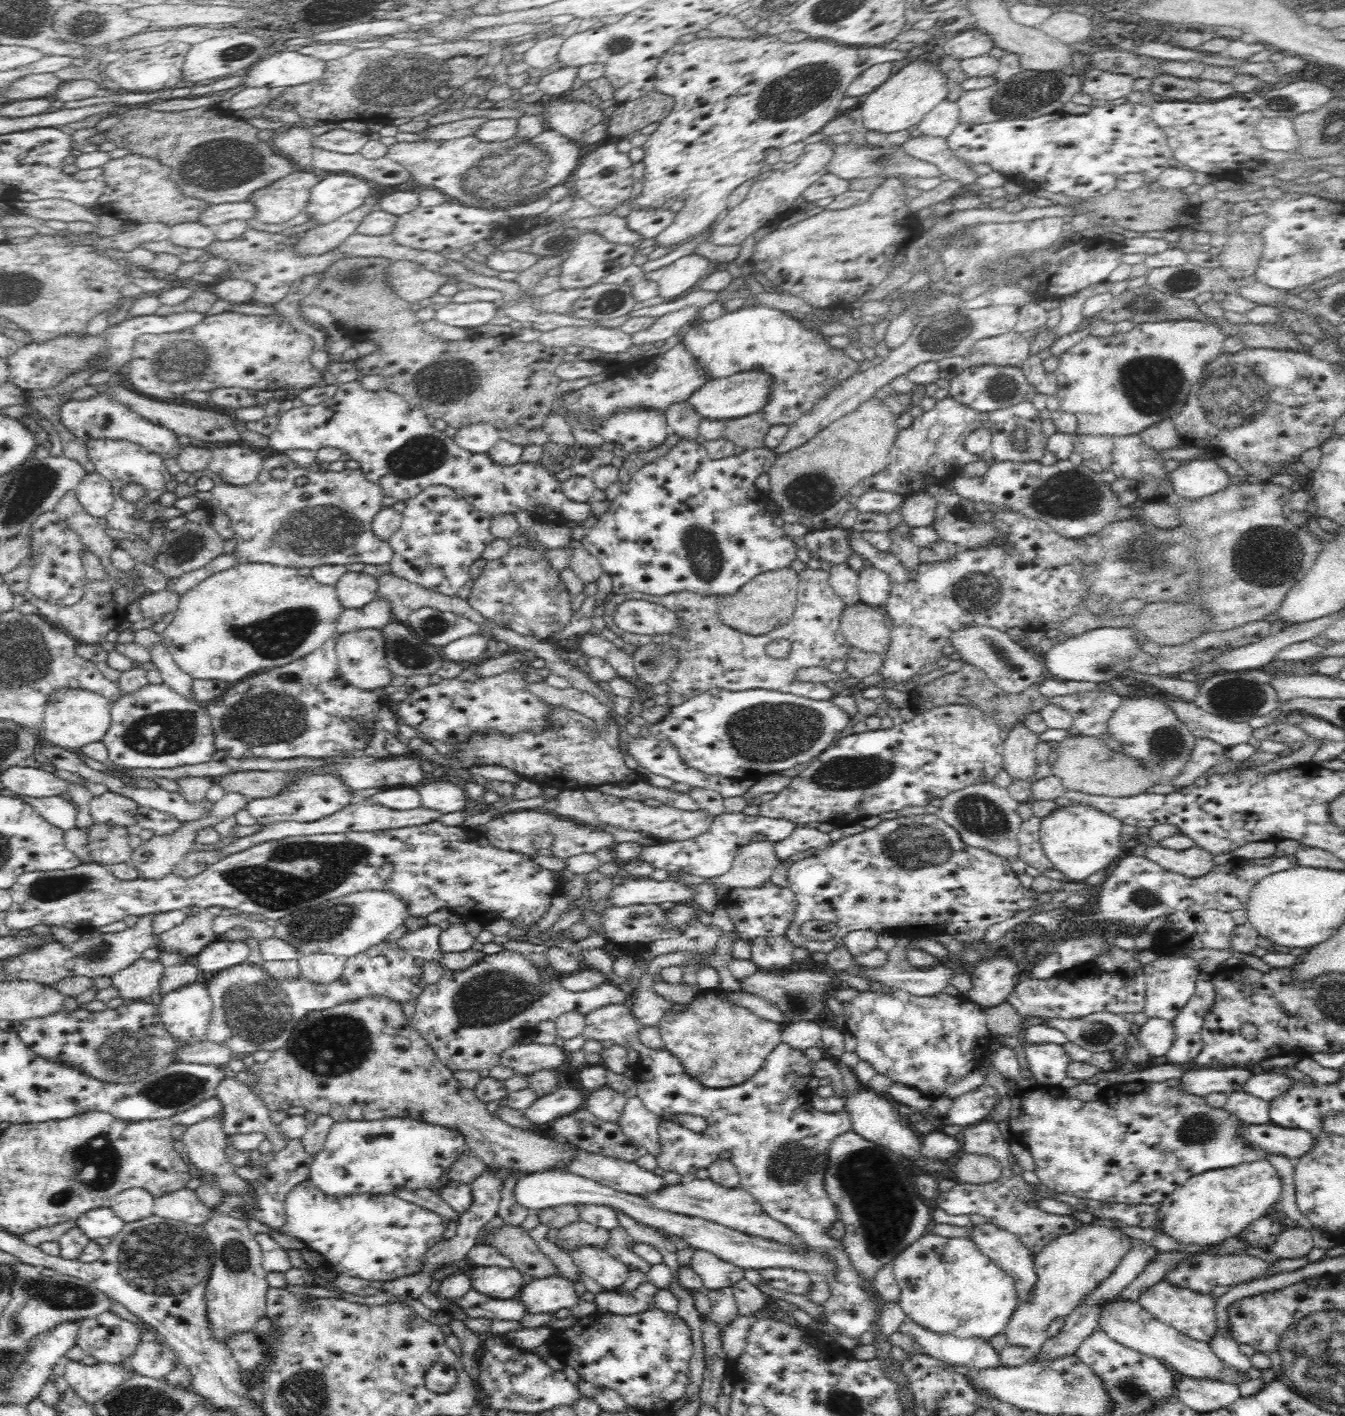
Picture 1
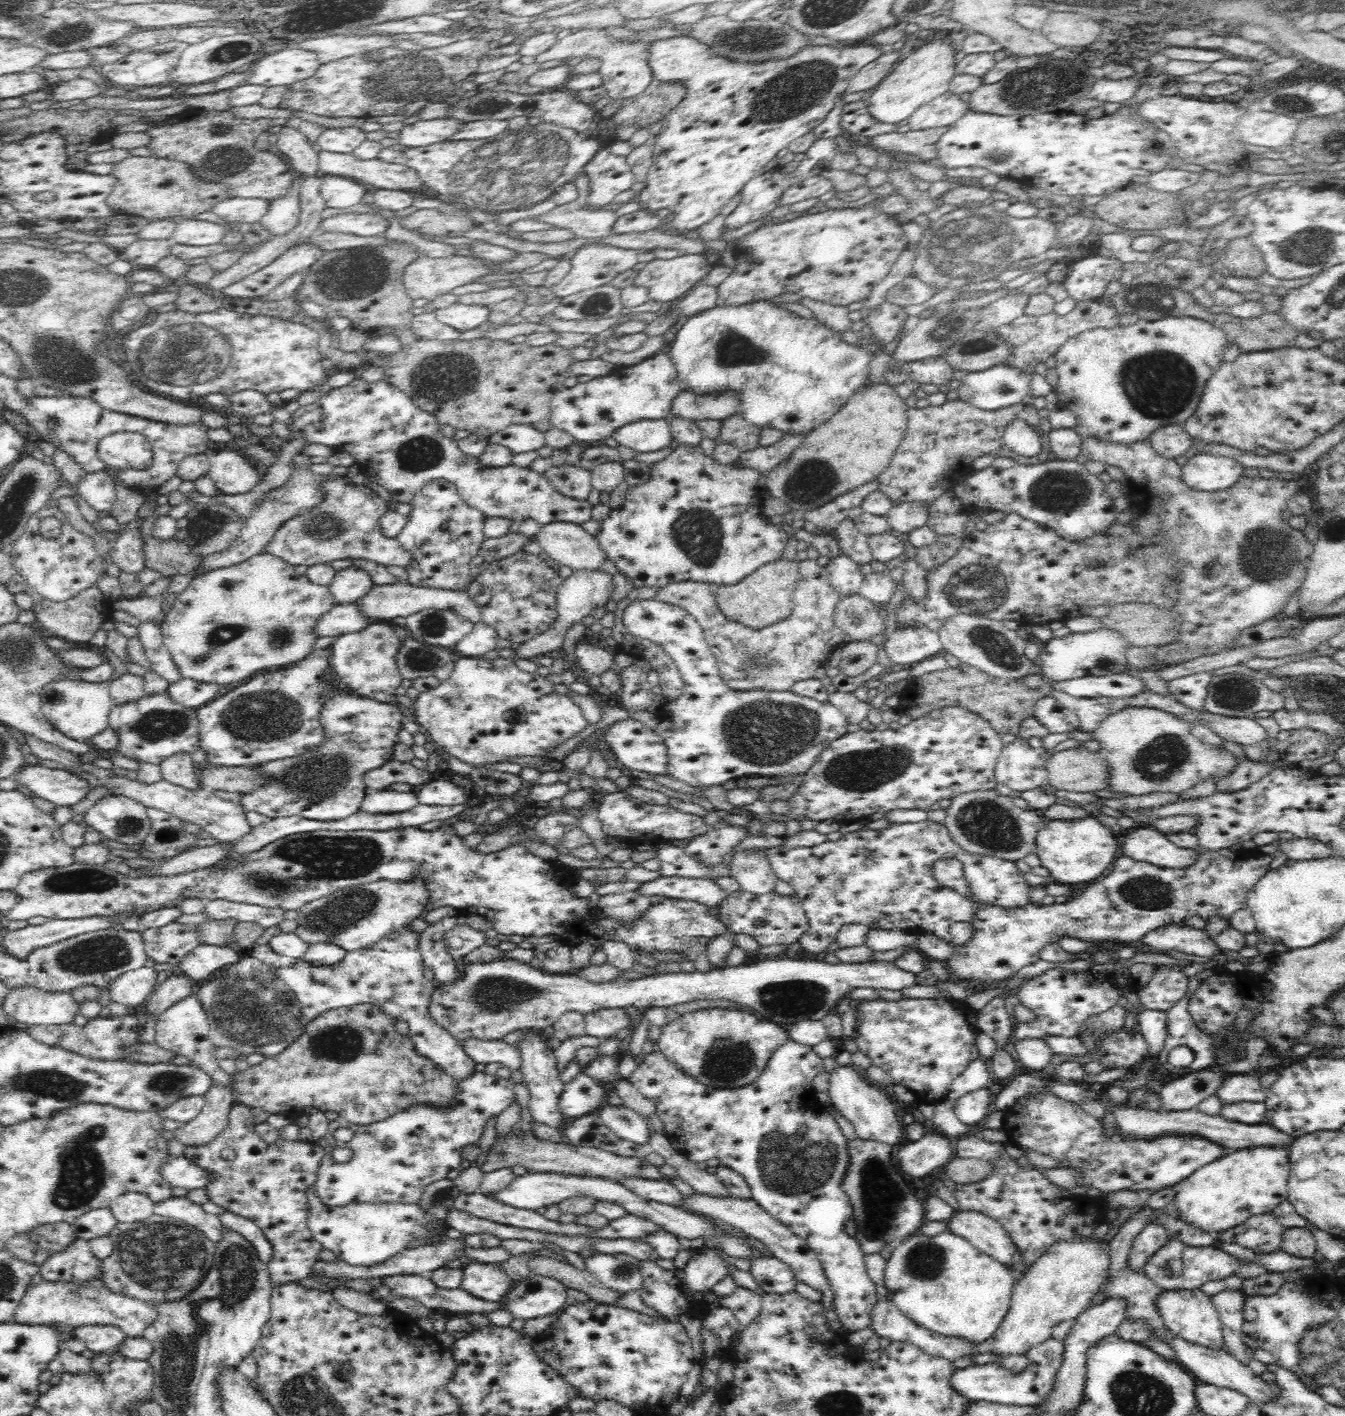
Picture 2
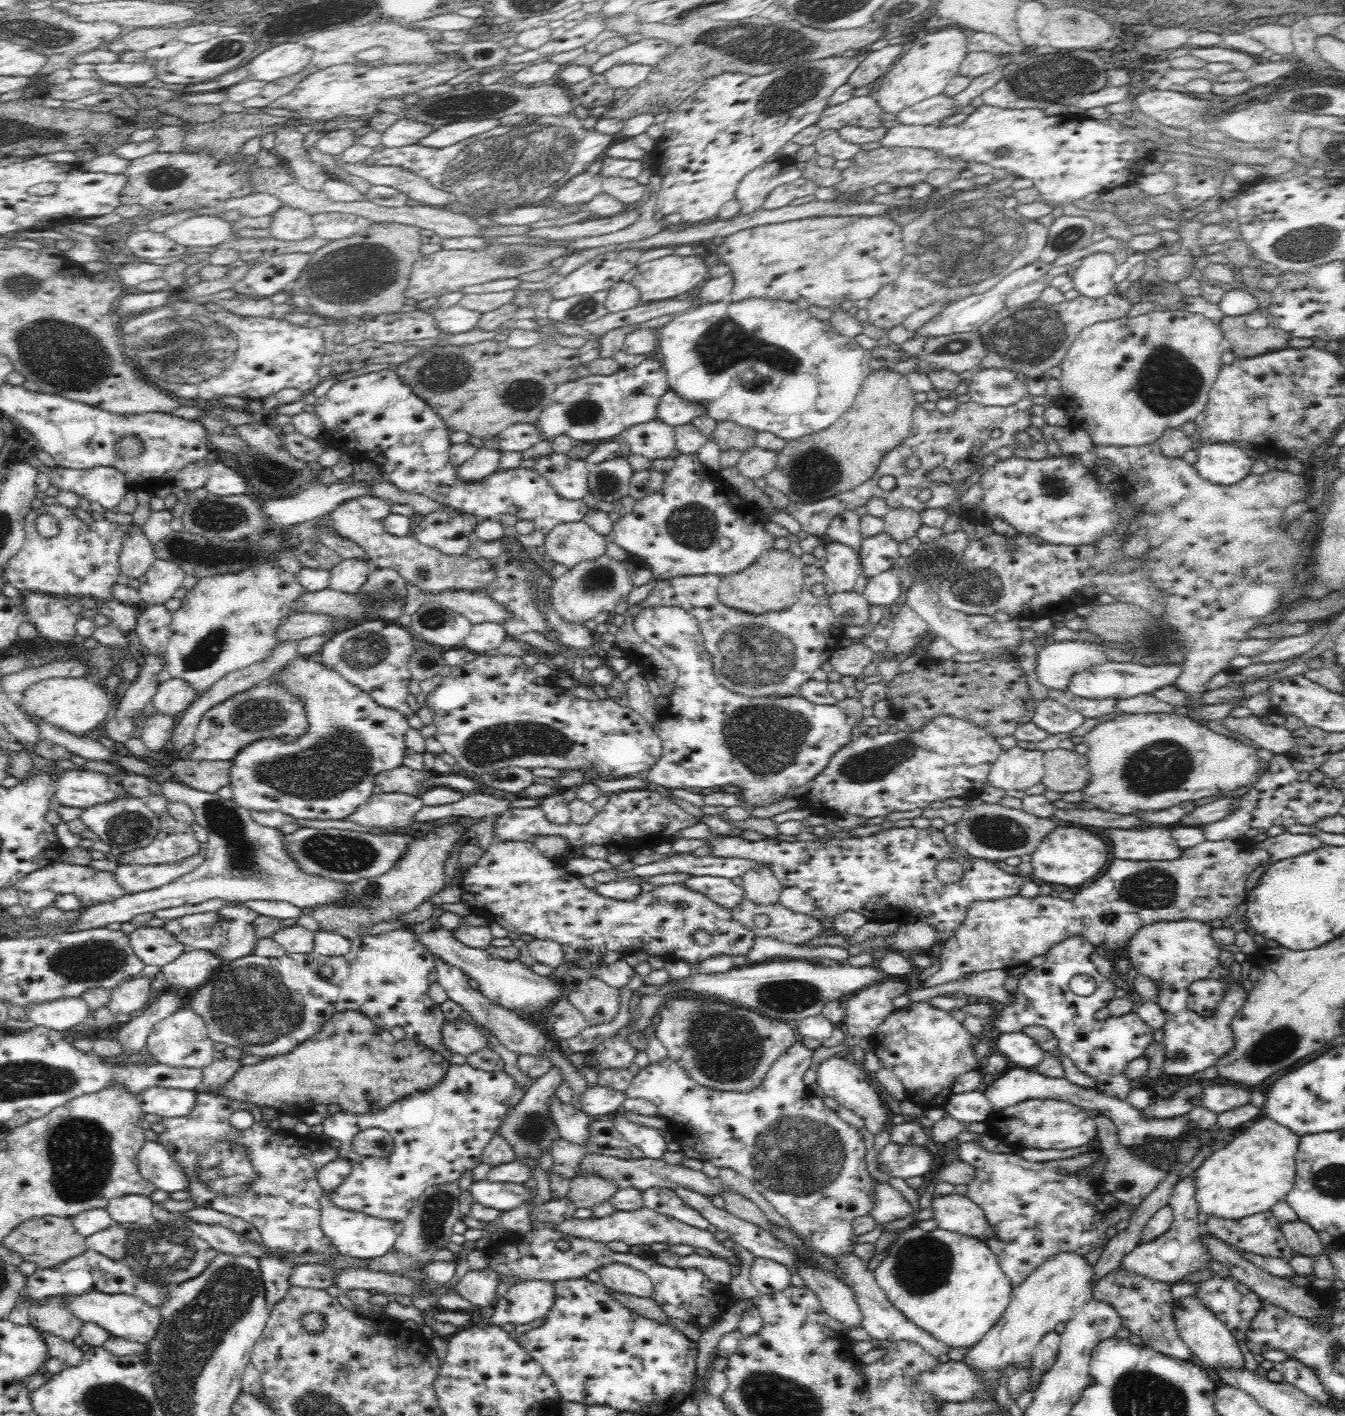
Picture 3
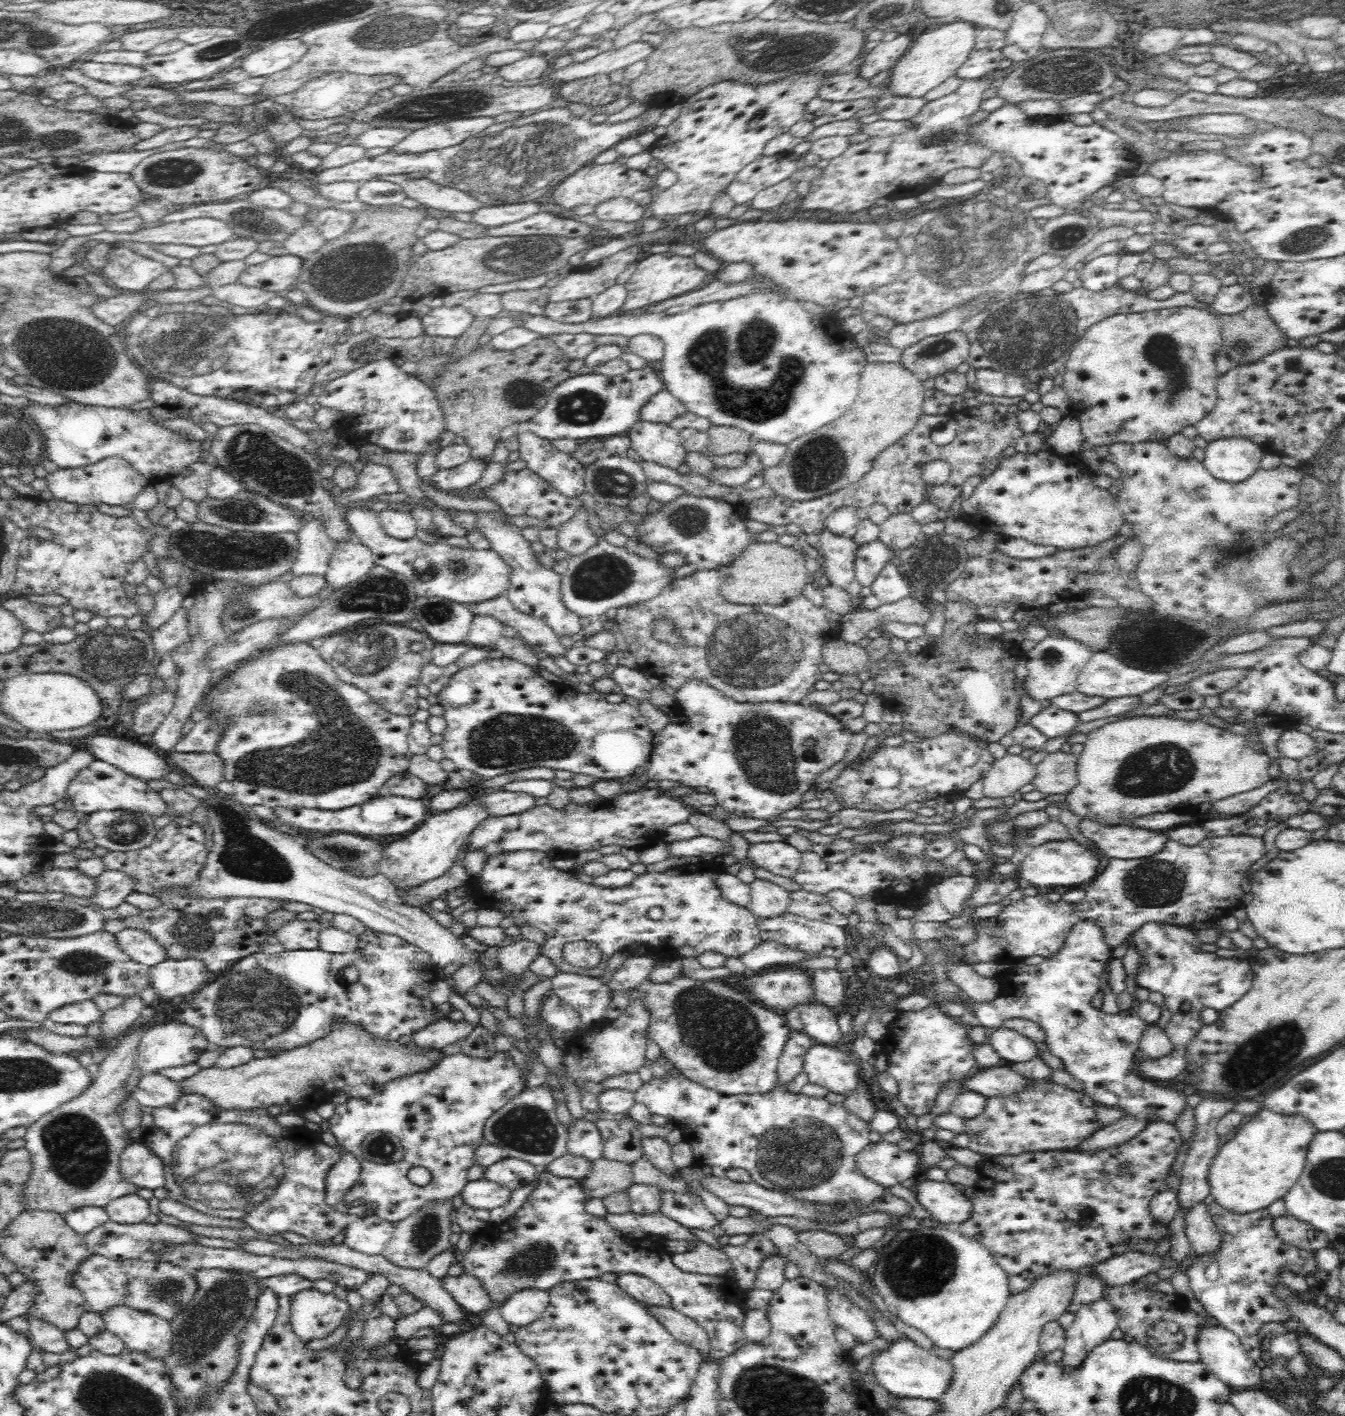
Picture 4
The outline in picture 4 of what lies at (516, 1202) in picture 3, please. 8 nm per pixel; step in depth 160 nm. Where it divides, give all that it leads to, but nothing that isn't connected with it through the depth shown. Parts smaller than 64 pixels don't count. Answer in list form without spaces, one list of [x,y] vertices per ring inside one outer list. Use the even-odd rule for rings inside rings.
[[[482,1179],[468,1181],[461,1193],[465,1203],[472,1208],[494,1210],[494,1208],[498,1208],[510,1200],[512,1190],[495,1182]]]

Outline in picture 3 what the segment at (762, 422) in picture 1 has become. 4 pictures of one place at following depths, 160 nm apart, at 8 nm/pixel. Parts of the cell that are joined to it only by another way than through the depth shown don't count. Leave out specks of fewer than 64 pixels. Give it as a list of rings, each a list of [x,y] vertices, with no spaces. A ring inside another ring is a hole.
[[[732,421],[717,424],[712,439],[718,443],[722,451],[736,449],[740,452],[756,447],[757,432],[750,427],[743,427]]]

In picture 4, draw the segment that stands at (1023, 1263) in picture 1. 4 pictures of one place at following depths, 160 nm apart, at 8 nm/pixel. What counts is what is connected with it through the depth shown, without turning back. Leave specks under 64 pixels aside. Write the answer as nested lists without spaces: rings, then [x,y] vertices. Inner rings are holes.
[[[927,1179],[914,1187],[917,1199],[937,1226],[957,1227],[971,1217],[973,1203],[949,1182]]]

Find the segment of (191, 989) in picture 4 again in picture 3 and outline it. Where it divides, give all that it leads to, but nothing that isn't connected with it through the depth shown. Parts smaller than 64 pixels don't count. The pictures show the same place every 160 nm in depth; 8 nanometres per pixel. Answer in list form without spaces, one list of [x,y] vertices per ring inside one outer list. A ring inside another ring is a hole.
[[[190,949],[160,970],[168,988],[199,989],[213,977],[221,962],[221,958],[209,950]]]

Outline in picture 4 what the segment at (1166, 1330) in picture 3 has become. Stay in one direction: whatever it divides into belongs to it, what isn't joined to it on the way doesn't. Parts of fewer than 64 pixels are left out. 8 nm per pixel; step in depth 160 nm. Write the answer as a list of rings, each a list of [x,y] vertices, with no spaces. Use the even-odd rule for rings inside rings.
[[[1132,1281],[1128,1284],[1110,1286],[1106,1284],[1103,1288],[1101,1298],[1108,1301],[1115,1308],[1118,1315],[1118,1326],[1125,1335],[1135,1338],[1135,1341],[1142,1345],[1146,1344],[1146,1332],[1148,1328],[1159,1320],[1176,1322],[1180,1326],[1180,1331],[1184,1333],[1184,1343],[1180,1346],[1173,1347],[1170,1354],[1165,1354],[1164,1358],[1175,1360],[1176,1362],[1196,1362],[1199,1360],[1199,1352],[1196,1346],[1196,1332],[1198,1326],[1204,1324],[1204,1320],[1198,1314],[1190,1309],[1180,1309],[1176,1305],[1177,1296],[1169,1295],[1163,1291],[1157,1291],[1150,1285],[1138,1287],[1140,1281]]]

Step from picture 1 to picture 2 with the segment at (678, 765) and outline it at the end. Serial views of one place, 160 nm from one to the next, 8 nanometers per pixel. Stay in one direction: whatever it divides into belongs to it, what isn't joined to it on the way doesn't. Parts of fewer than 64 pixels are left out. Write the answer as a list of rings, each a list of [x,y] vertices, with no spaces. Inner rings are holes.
[[[628,719],[607,727],[606,742],[627,769],[668,775],[664,739],[640,721]]]

